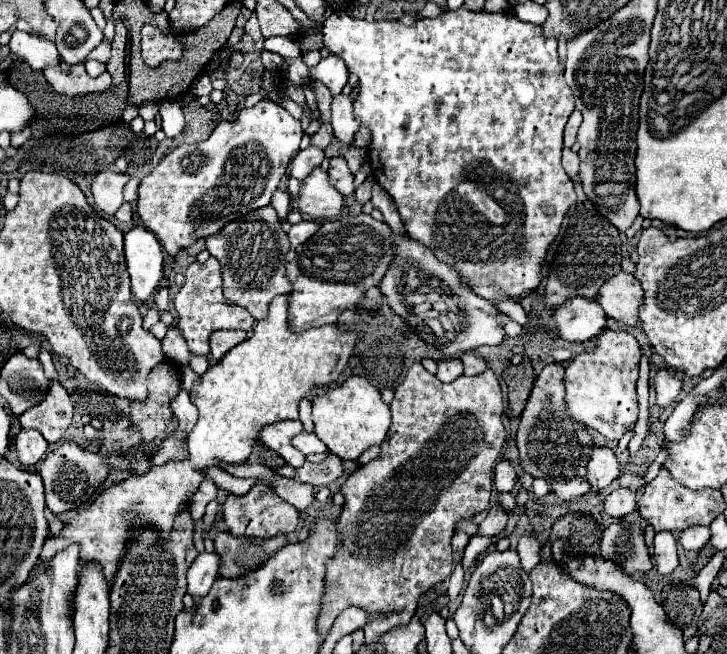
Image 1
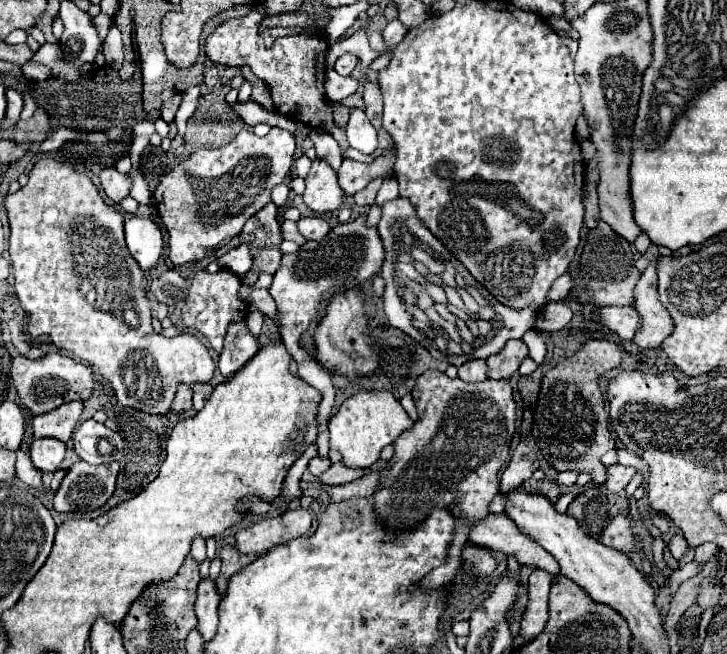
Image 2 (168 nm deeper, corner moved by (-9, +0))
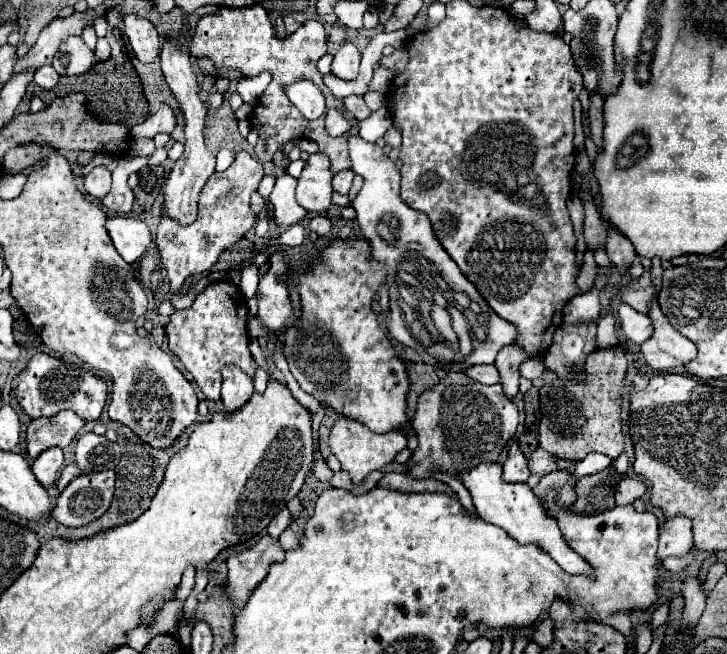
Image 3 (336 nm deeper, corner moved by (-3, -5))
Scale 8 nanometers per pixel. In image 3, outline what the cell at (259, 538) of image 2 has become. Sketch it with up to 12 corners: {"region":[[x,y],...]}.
{"region":[[271,535],[227,559],[227,595],[241,607],[285,551]]}

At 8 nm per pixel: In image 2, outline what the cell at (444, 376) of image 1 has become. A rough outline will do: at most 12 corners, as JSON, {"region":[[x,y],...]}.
{"region":[[471,360],[459,368],[465,382],[487,380],[485,360]]}

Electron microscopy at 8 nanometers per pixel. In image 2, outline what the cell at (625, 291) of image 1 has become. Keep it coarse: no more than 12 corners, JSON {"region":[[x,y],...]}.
{"region":[[657,258],[635,286],[639,348],[661,348],[673,320],[659,302]]}

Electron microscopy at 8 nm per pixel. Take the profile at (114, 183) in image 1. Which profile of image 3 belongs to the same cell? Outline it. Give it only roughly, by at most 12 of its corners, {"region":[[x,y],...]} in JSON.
{"region":[[95,167],[85,175],[85,191],[103,199],[111,191],[111,171]]}

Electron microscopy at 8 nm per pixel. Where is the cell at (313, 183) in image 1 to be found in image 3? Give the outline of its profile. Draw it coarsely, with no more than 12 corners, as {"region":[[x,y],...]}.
{"region":[[313,153],[297,185],[297,203],[313,215],[331,207],[331,171]]}

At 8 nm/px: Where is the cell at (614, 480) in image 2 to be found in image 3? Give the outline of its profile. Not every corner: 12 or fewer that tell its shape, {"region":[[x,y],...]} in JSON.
{"region":[[623,477],[615,487],[617,505],[633,503],[645,493],[637,477]]}

